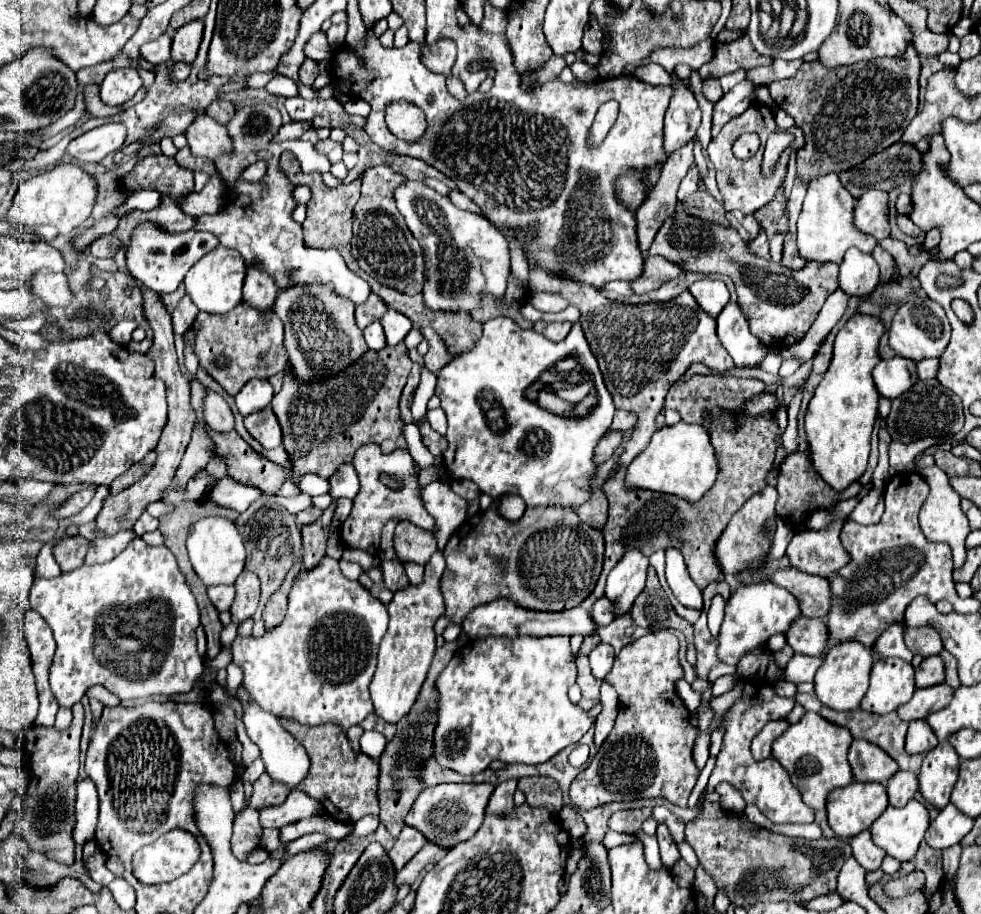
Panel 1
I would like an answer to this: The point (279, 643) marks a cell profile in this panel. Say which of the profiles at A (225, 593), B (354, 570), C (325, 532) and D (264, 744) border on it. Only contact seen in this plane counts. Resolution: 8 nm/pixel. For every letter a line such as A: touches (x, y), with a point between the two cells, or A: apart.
A: apart
B: touches (345, 575)
C: touches (316, 565)
D: touches (258, 703)

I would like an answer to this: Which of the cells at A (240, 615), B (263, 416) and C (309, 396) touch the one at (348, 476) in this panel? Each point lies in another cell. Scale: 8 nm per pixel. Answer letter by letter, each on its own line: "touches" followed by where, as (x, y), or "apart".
A: apart
B: apart
C: touches (340, 466)

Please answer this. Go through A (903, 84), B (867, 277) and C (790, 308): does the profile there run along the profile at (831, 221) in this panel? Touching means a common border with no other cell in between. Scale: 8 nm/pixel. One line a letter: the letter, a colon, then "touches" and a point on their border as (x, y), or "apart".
A: touches (823, 174)
B: touches (857, 249)
C: touches (824, 263)

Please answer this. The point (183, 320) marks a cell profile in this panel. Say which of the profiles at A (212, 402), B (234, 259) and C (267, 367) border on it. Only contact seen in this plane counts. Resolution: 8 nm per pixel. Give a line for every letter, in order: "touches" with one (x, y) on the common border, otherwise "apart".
A: apart
B: touches (193, 301)
C: touches (195, 318)

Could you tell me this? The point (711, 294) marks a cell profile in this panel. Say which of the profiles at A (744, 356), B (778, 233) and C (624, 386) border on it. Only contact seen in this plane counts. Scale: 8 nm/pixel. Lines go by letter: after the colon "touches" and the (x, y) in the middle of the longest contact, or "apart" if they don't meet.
A: touches (723, 308)
B: apart
C: touches (699, 304)

